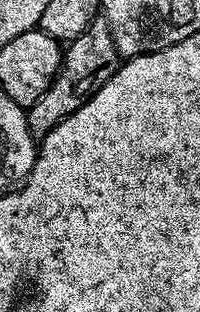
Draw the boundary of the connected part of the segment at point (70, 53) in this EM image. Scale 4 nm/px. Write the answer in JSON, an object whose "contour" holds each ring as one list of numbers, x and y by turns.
{"contour":[[97,17,84,28,78,38,71,40,63,48,59,73,46,89,46,93,42,93,42,97,38,97,38,101,34,101,34,105,26,109,28,128,33,139,43,139,50,133,50,129,54,129,54,125,82,109,84,102,112,76,117,66,116,46,110,37,108,22,103,17]]}

